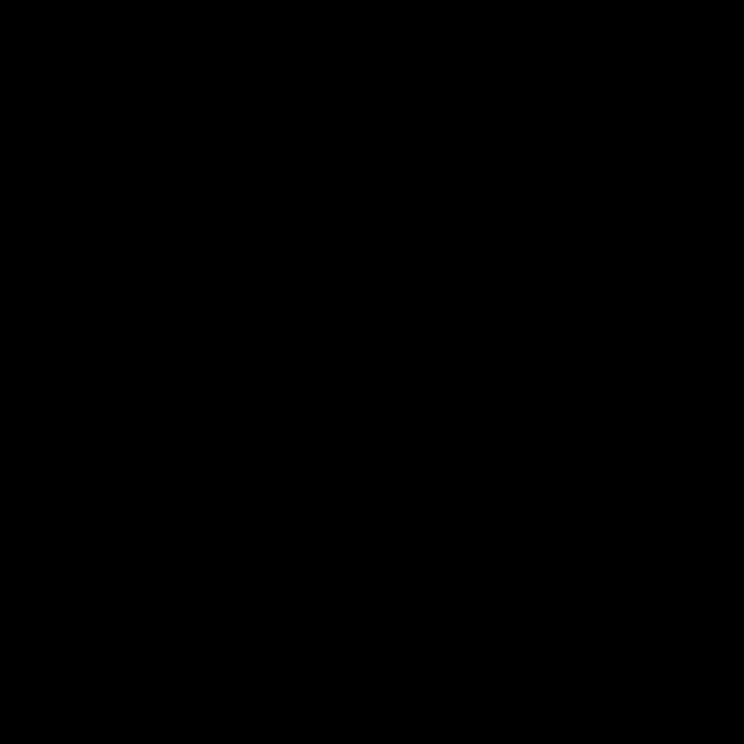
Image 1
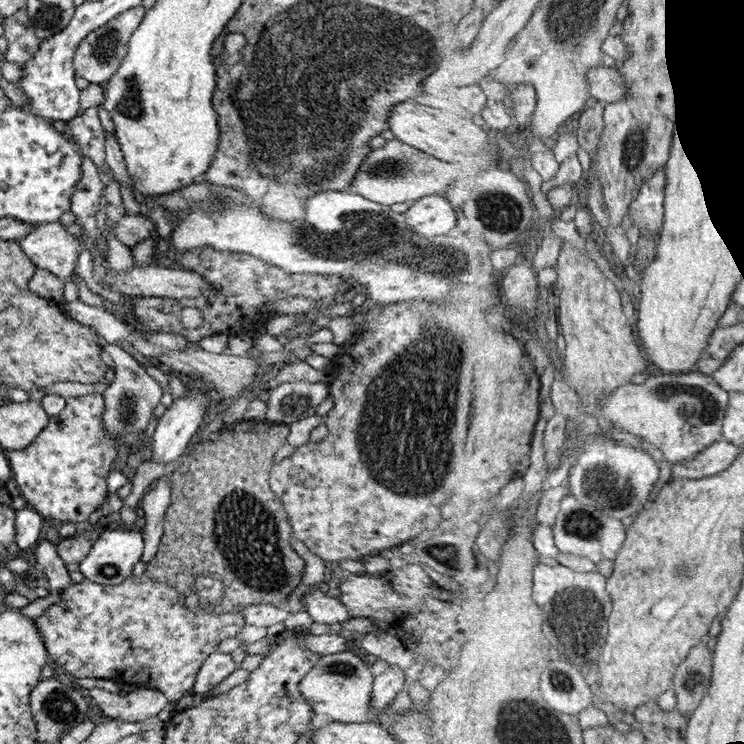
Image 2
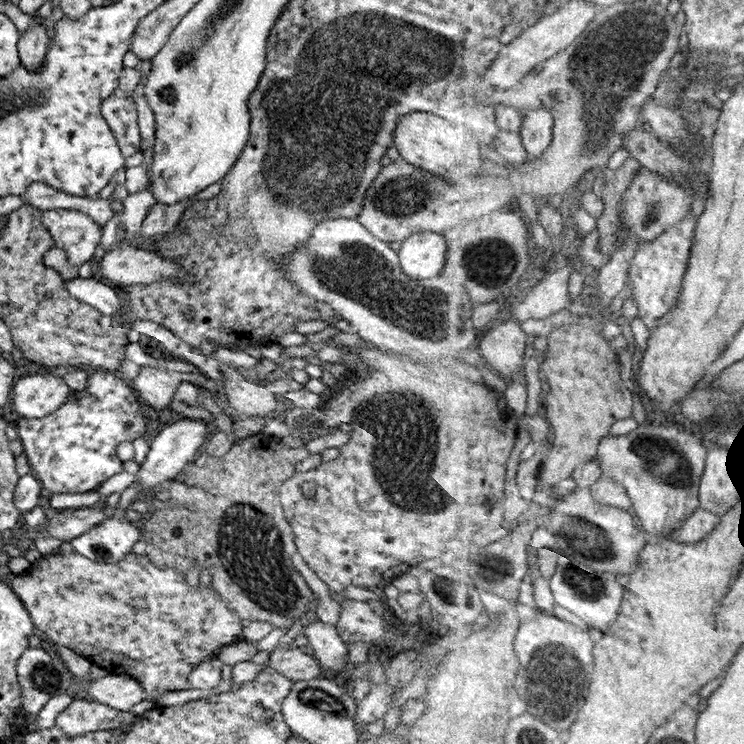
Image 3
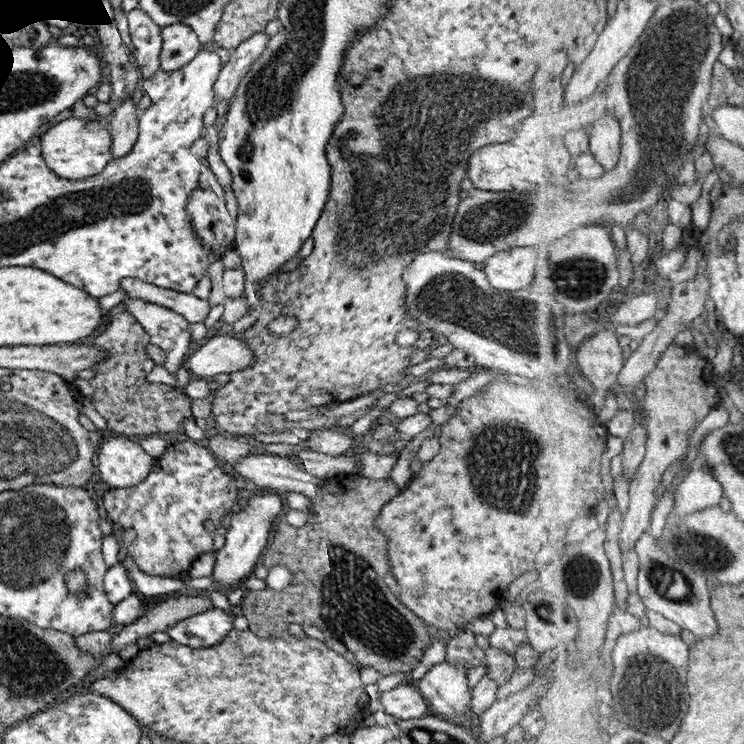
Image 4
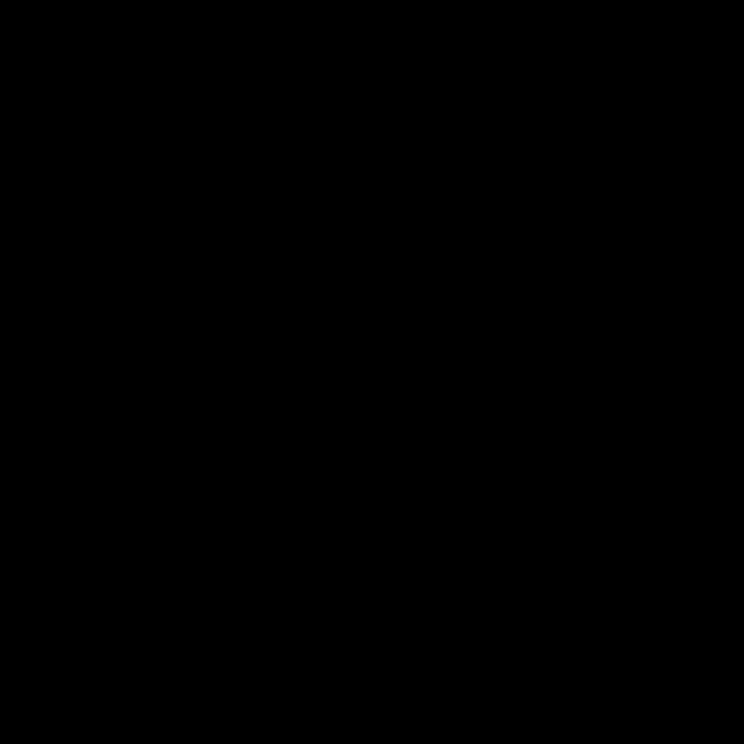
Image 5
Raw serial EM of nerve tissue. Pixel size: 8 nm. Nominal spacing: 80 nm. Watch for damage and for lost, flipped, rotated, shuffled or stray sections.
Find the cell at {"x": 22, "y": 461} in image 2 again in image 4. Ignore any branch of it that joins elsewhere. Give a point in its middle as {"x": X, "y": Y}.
{"x": 164, "y": 525}

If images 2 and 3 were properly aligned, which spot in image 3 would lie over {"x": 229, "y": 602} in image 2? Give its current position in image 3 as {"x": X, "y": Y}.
{"x": 224, "y": 607}

